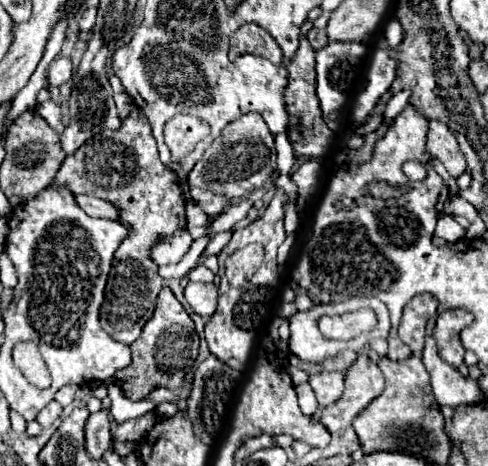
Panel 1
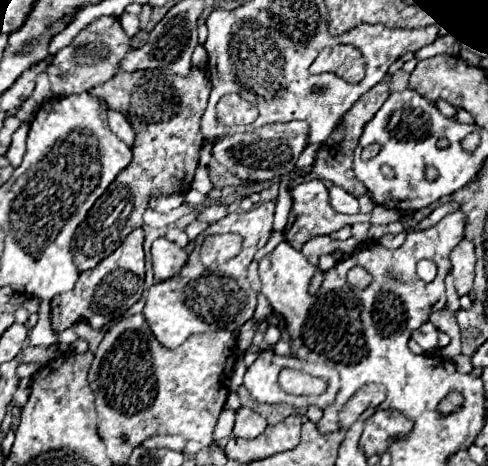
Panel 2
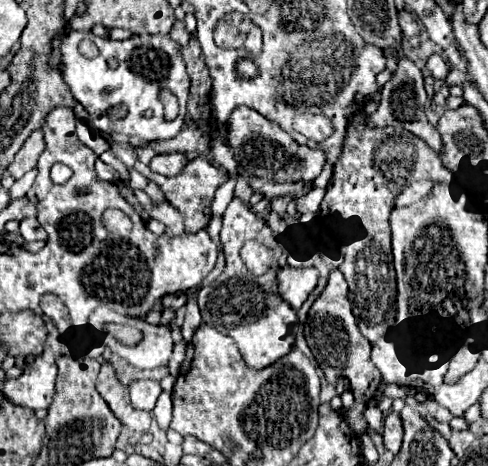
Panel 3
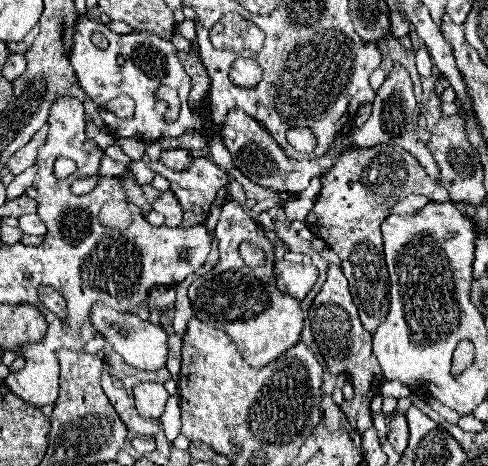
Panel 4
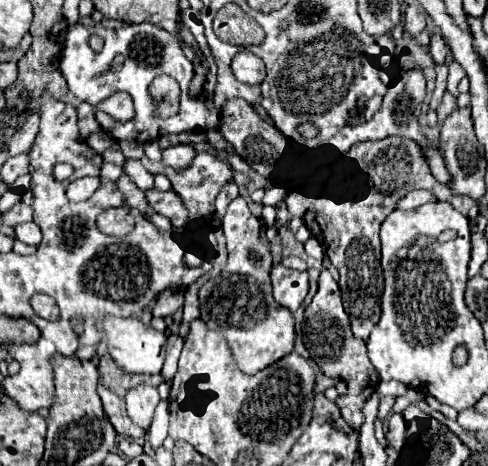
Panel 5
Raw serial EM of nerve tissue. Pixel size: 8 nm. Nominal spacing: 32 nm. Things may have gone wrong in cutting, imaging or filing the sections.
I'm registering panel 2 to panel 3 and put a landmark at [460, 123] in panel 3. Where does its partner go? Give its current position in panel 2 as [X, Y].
[108, 38]

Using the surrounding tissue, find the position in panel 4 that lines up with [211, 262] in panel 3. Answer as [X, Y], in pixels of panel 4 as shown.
[204, 255]

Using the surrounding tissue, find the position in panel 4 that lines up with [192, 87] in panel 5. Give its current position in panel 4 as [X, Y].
[190, 98]

